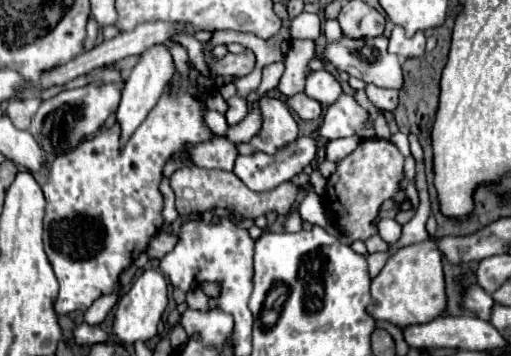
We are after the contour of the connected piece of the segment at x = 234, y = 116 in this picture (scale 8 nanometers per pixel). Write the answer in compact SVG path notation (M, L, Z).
M238 95L232 97L232 101L226 101L228 103L228 109L226 109L226 121L228 123L238 123L240 119L244 119L246 111L248 111L248 105L244 99L240 99Z

